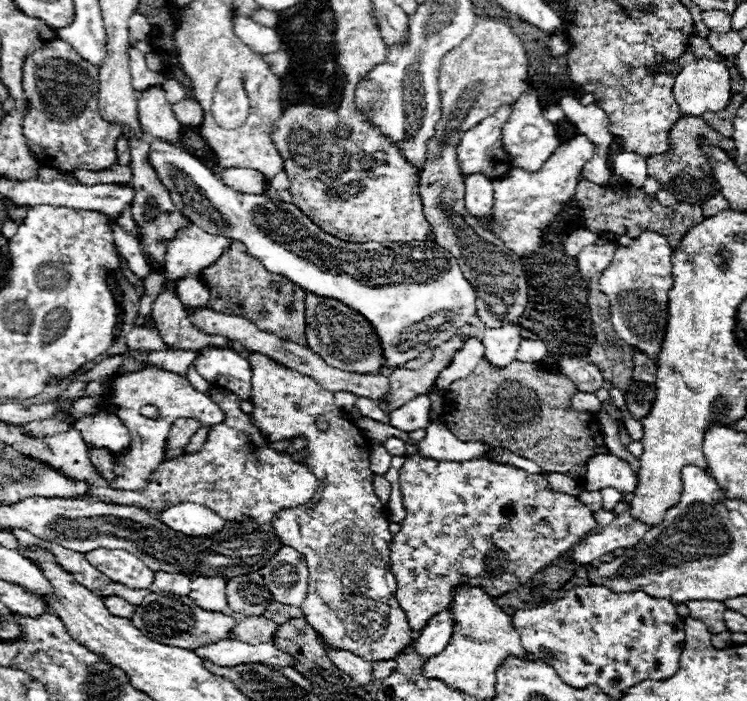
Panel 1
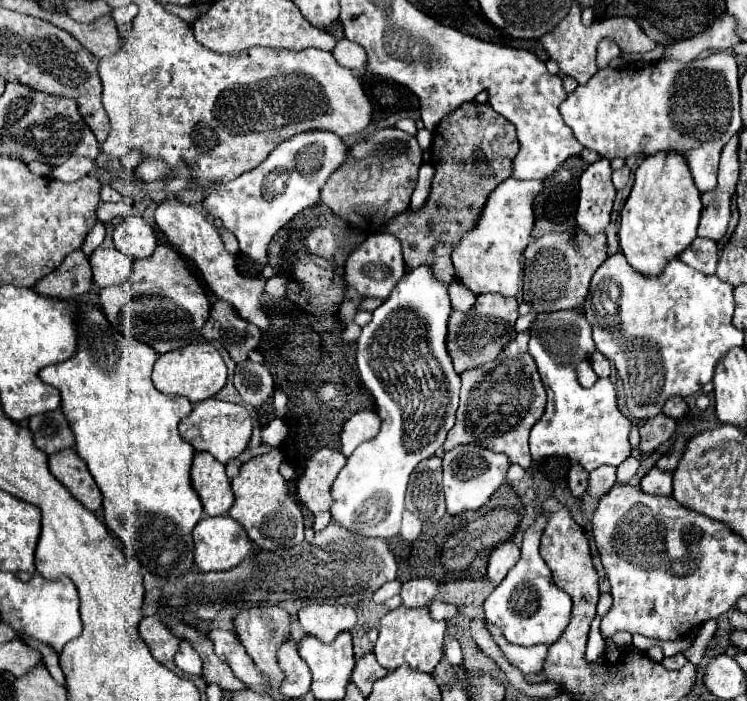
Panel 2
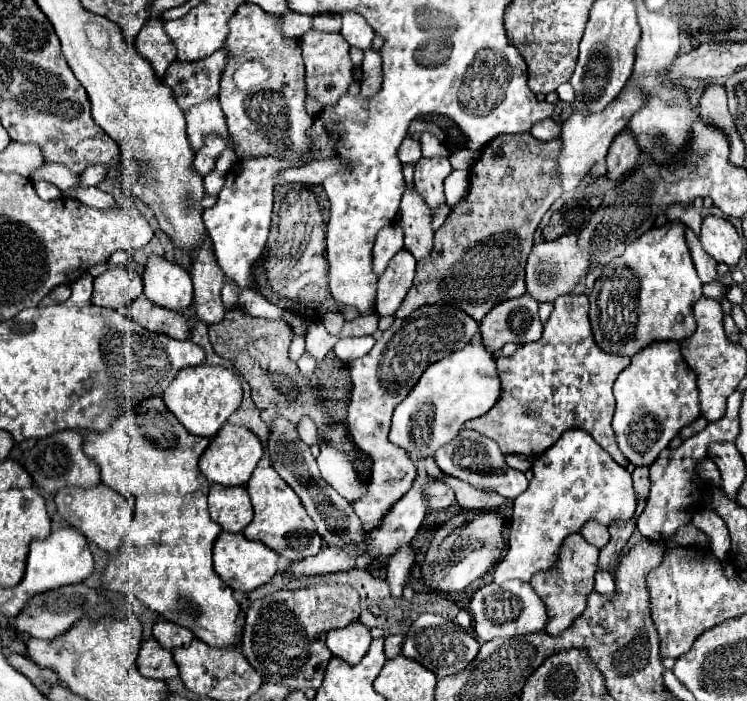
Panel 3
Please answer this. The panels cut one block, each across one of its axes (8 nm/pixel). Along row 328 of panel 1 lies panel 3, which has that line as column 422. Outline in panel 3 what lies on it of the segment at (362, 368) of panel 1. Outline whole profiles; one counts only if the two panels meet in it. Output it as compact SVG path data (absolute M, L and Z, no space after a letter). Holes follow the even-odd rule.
M422 306L404 320L396 318L394 324L382 332L372 350L350 364L354 388L346 424L354 444L372 458L372 478L368 492L354 502L354 510L358 518L370 528L378 528L382 524L384 516L412 488L414 478L418 476L416 464L410 460L408 452L388 440L394 408L408 396L430 364L446 358L458 348L464 348L476 330L476 320L454 306Z

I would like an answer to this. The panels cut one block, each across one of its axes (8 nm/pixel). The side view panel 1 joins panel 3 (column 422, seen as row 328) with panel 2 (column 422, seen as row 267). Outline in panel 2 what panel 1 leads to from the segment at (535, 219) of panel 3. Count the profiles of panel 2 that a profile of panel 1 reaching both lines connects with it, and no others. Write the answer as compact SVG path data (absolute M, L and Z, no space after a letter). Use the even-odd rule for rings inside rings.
M472 100L444 116L434 130L432 148L430 152L436 174L432 180L432 192L422 212L406 210L386 222L382 230L392 232L402 242L408 268L430 264L436 276L450 284L454 280L450 248L454 240L458 240L462 232L468 232L470 224L478 218L478 212L482 210L482 204L494 186L510 176L512 160L518 154L518 138L514 124L496 114L490 104Z

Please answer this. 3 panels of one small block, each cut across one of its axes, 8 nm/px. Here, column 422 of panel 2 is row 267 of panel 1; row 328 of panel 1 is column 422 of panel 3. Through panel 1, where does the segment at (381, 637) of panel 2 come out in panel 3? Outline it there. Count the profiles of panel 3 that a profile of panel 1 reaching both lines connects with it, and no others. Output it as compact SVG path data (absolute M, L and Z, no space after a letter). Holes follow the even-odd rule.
M422 614L410 626L410 632L408 632L406 642L402 646L402 654L406 658L412 658L412 660L420 662L422 666L426 666L428 670L436 672L438 678L462 672L476 658L478 650L480 650L480 644L478 644L478 640L474 636L470 636L456 622L446 620L446 618L438 616L438 614Z

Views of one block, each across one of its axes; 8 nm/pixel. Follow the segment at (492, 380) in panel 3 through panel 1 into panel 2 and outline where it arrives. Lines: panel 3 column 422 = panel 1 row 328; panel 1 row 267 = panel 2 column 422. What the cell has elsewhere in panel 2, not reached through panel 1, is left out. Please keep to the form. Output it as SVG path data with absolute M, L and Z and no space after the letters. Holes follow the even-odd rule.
M428 264L406 270L392 294L374 310L372 322L362 328L358 338L356 364L362 382L376 400L378 414L382 414L382 432L352 452L332 484L332 520L352 534L360 534L364 538L392 538L398 534L404 512L404 492L412 470L420 460L434 456L442 448L448 430L454 426L460 376L454 372L452 360L444 346L446 324L452 312L448 286L450 284L436 278L432 266Z

